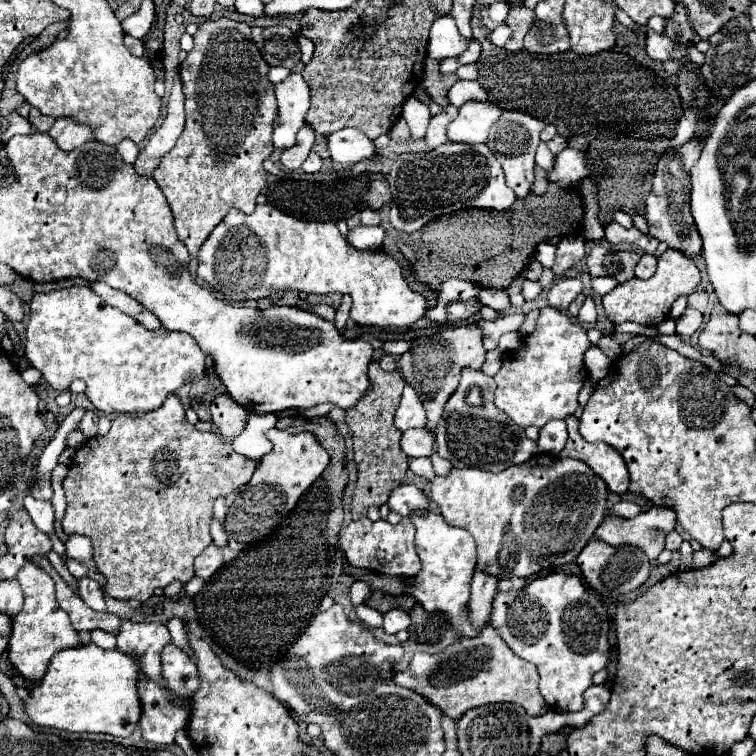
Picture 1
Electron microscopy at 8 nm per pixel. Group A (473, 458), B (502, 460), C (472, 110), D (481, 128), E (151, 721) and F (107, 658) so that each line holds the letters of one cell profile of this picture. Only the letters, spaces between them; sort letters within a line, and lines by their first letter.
A B
C D
E
F

